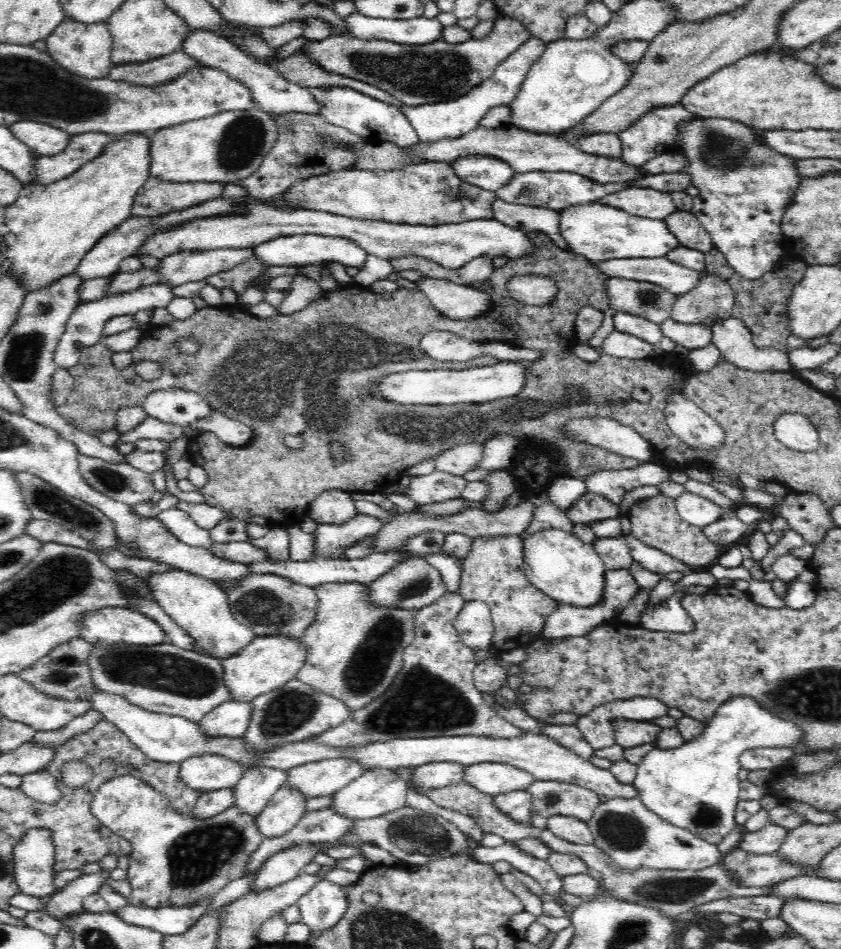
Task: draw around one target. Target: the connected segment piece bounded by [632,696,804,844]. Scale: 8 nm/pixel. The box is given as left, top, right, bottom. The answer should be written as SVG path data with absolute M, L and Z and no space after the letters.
M734 696L721 704L714 716L707 720L704 732L690 743L669 750L655 748L650 750L637 765L637 774L633 786L639 793L639 800L666 822L686 829L712 844L720 842L738 826L735 821L739 798L738 773L742 769L740 756L753 748L782 746L791 748L802 742L802 729L793 720L784 720L773 712L766 710L749 696Z

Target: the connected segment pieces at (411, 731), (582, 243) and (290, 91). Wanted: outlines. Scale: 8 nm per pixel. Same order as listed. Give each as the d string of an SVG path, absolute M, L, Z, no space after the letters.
M447 591L432 604L415 611L415 639L406 648L403 667L384 694L365 707L350 713L336 728L322 732L310 741L334 748L358 748L396 738L435 738L440 736L486 736L517 738L523 732L500 717L476 688L473 670L475 652L468 647L454 627L454 618L465 600L459 591Z
M586 202L574 204L560 211L560 235L572 253L585 257L588 261L622 258L660 258L680 244L668 230L665 220L652 220L643 216L634 216L620 208L608 204Z
M192 31L184 42L183 52L206 67L225 72L232 80L239 80L249 88L253 101L264 112L284 114L303 112L308 114L320 113L320 105L306 87L290 82L276 71L276 64L259 62L241 48L228 41L226 37L212 31Z

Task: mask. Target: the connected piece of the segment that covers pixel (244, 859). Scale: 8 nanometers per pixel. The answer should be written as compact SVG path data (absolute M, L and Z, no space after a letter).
M118 776L100 786L91 806L93 815L114 834L130 841L128 882L132 892L128 904L137 907L190 906L212 898L228 882L245 876L252 854L260 848L264 836L258 831L257 816L245 814L235 806L212 818L198 819L191 813L175 812L165 795L134 776Z

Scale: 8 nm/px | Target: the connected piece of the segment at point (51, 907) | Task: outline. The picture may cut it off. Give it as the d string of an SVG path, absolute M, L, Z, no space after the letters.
M100 870L96 874L82 875L72 880L72 882L68 882L63 888L56 890L54 894L50 895L48 899L42 900L43 904L45 904L43 911L57 919L60 919L66 914L80 912L83 909L82 904L84 904L84 898L90 896L90 894L99 892L100 887L105 884L110 877L110 871Z

